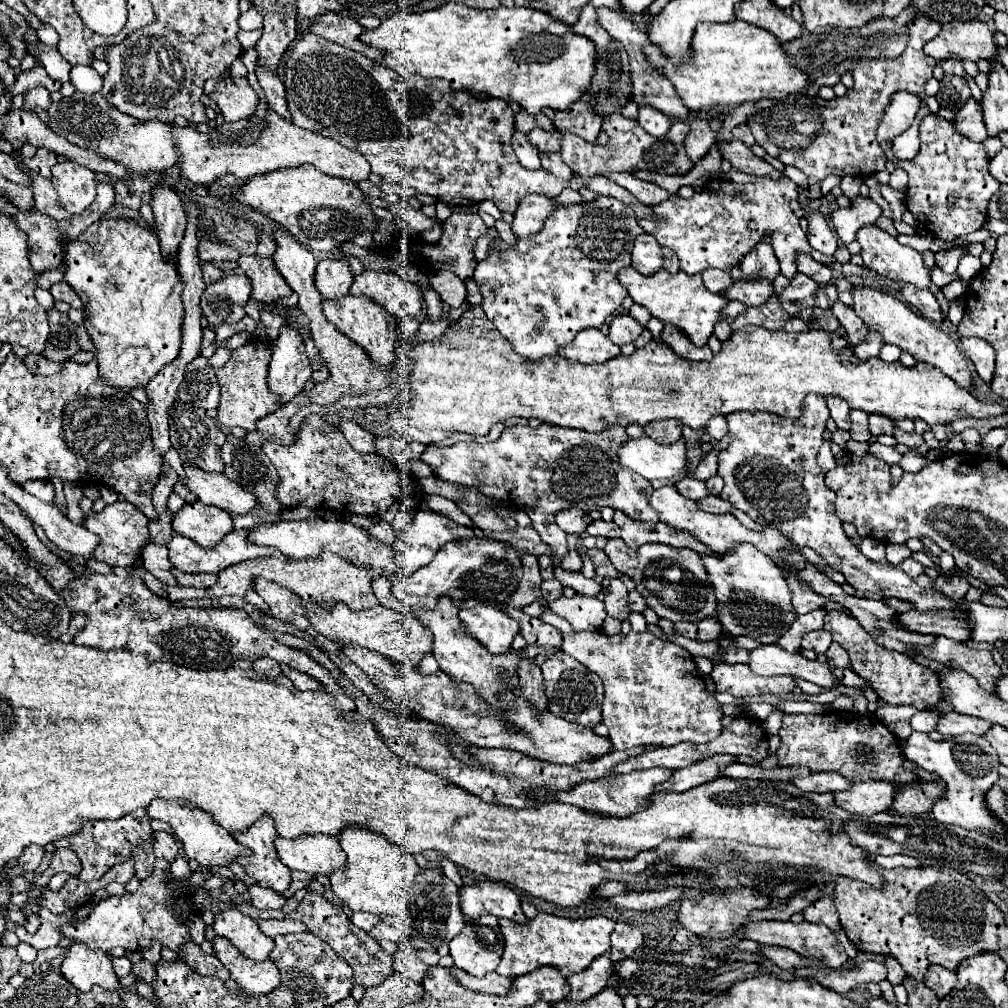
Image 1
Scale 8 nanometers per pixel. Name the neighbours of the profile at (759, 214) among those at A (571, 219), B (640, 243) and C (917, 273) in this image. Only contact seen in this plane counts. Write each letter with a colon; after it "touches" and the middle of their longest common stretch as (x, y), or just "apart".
A: touches (641, 226)
B: touches (654, 238)
C: touches (872, 269)

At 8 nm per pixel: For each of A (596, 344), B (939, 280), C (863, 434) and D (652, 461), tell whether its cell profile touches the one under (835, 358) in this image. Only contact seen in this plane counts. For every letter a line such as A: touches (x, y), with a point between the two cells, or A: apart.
A: touches (589, 363)
B: apart
C: touches (860, 410)
D: touches (685, 452)

